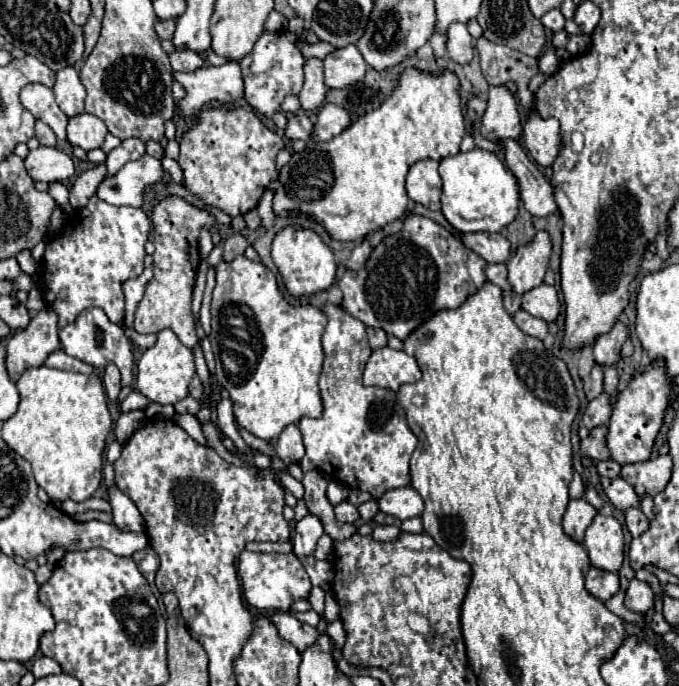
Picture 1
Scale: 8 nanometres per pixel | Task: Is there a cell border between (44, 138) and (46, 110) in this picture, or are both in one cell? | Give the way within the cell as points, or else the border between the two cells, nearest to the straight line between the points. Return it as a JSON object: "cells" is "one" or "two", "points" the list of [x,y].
{"cells":"two","points":[[36,120],[41,120],[43,123],[49,125],[49,127],[51,127],[51,129],[53,130],[53,133],[55,133],[56,138],[60,142]]}

